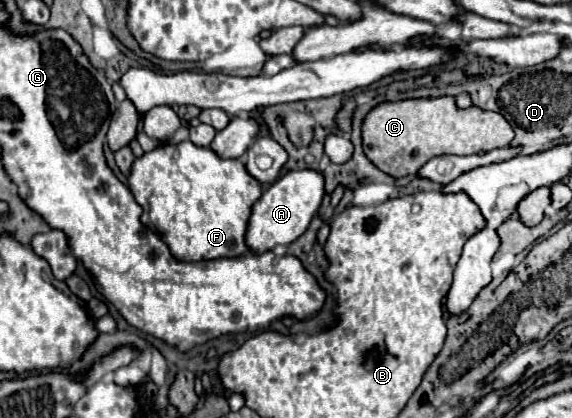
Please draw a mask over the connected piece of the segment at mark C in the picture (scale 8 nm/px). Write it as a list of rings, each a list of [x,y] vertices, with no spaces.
[[[443,96],[443,98],[421,98],[421,100],[401,100],[401,102],[385,102],[377,106],[363,122],[363,150],[367,158],[383,172],[405,178],[409,174],[415,174],[423,164],[427,164],[435,156],[443,154],[479,154],[489,152],[495,148],[505,148],[513,140],[513,128],[505,118],[497,112],[485,112],[477,110],[477,106],[471,106],[469,110],[459,110],[455,106],[455,98]]]

